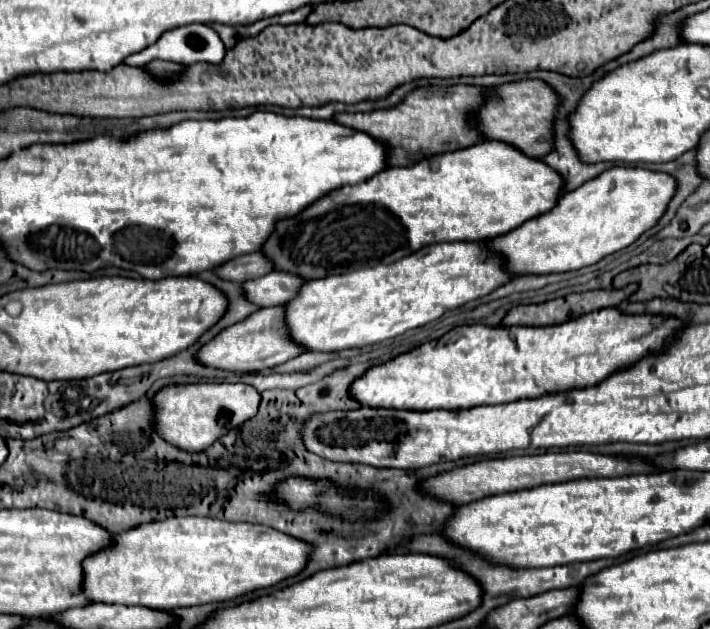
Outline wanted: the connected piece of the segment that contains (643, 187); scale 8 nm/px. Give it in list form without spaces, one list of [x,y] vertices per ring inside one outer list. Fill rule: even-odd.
[[[613,166],[603,174],[599,174],[597,178],[585,182],[577,190],[565,192],[565,196],[561,196],[561,200],[557,202],[557,208],[537,216],[535,220],[527,220],[509,234],[497,236],[495,240],[489,242],[489,246],[497,248],[497,252],[501,252],[503,256],[509,256],[509,260],[513,260],[513,268],[517,268],[521,276],[579,270],[583,266],[599,262],[607,254],[627,248],[643,232],[651,230],[659,222],[659,218],[667,212],[667,206],[675,196],[675,192],[677,192],[677,180],[671,174],[653,172],[639,166]]]

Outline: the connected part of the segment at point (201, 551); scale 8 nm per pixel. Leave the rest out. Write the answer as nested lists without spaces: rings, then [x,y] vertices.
[[[217,518],[161,520],[157,524],[141,524],[141,528],[133,528],[133,532],[115,536],[117,548],[109,548],[109,552],[101,552],[85,560],[85,590],[89,592],[89,596],[93,596],[93,602],[133,604],[155,610],[225,602],[253,590],[271,588],[281,580],[299,574],[307,566],[309,554],[313,552],[313,544],[297,540],[295,536],[273,530],[269,526],[227,522]]]

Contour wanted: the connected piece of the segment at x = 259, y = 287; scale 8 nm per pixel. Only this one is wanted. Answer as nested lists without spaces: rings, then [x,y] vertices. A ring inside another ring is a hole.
[[[273,270],[267,276],[245,282],[243,288],[253,304],[257,304],[259,308],[267,308],[267,306],[287,304],[301,292],[303,284],[307,284],[307,280],[303,280],[297,274]]]

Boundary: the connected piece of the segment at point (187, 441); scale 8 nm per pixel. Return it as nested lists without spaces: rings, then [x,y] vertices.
[[[169,384],[153,394],[153,430],[185,452],[205,452],[259,410],[261,396],[249,384]]]

